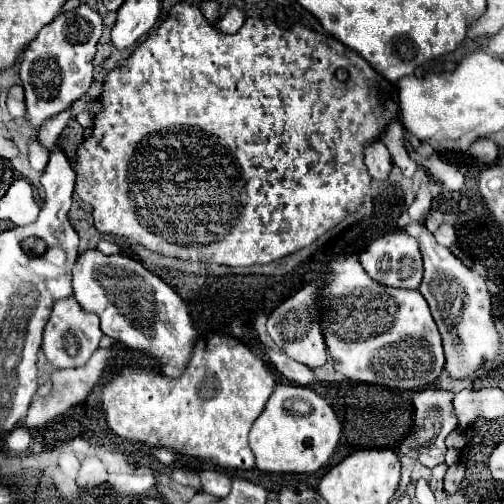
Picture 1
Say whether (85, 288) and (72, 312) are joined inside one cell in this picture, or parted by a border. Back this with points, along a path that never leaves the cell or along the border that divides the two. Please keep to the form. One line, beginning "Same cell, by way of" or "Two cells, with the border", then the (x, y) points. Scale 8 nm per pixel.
Two cells, with the border (72, 295), (87, 312), (92, 312), (98, 316), (104, 335)

